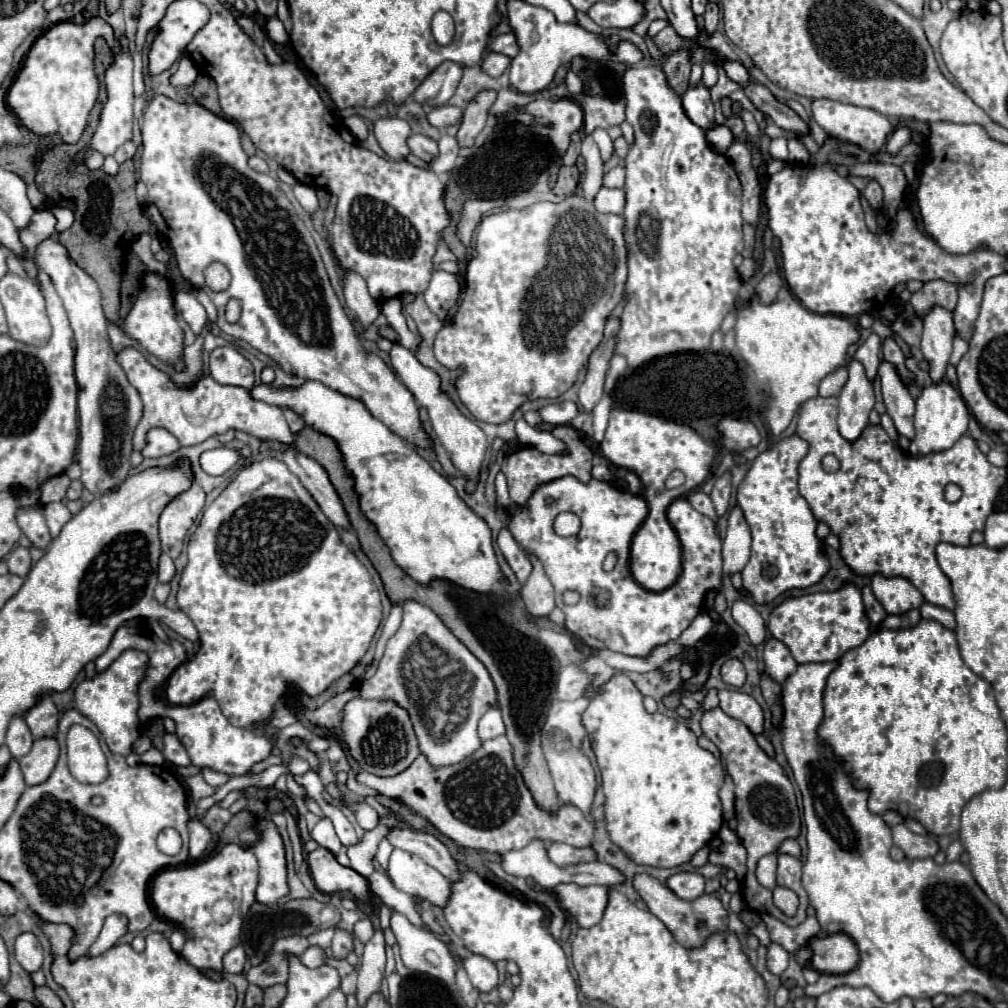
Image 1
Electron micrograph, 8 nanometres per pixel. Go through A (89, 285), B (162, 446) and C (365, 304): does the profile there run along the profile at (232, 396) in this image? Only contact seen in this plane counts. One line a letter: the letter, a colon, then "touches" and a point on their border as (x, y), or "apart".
A: touches (137, 393)
B: touches (167, 431)
C: apart

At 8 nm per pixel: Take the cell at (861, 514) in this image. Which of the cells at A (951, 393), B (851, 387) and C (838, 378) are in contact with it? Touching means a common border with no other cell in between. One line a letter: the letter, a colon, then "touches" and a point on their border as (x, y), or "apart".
A: touches (935, 451)
B: touches (850, 439)
C: touches (827, 396)

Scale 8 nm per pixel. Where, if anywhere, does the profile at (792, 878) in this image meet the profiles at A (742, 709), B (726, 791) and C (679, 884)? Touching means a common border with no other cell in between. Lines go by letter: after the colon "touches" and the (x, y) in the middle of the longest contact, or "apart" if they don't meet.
A: touches (736, 719)
B: touches (734, 795)
C: apart

